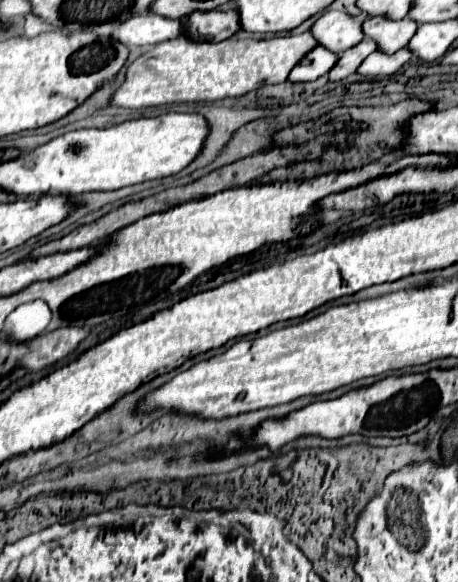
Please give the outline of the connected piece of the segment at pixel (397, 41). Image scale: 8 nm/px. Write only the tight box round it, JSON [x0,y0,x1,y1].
[364,17,418,53]

